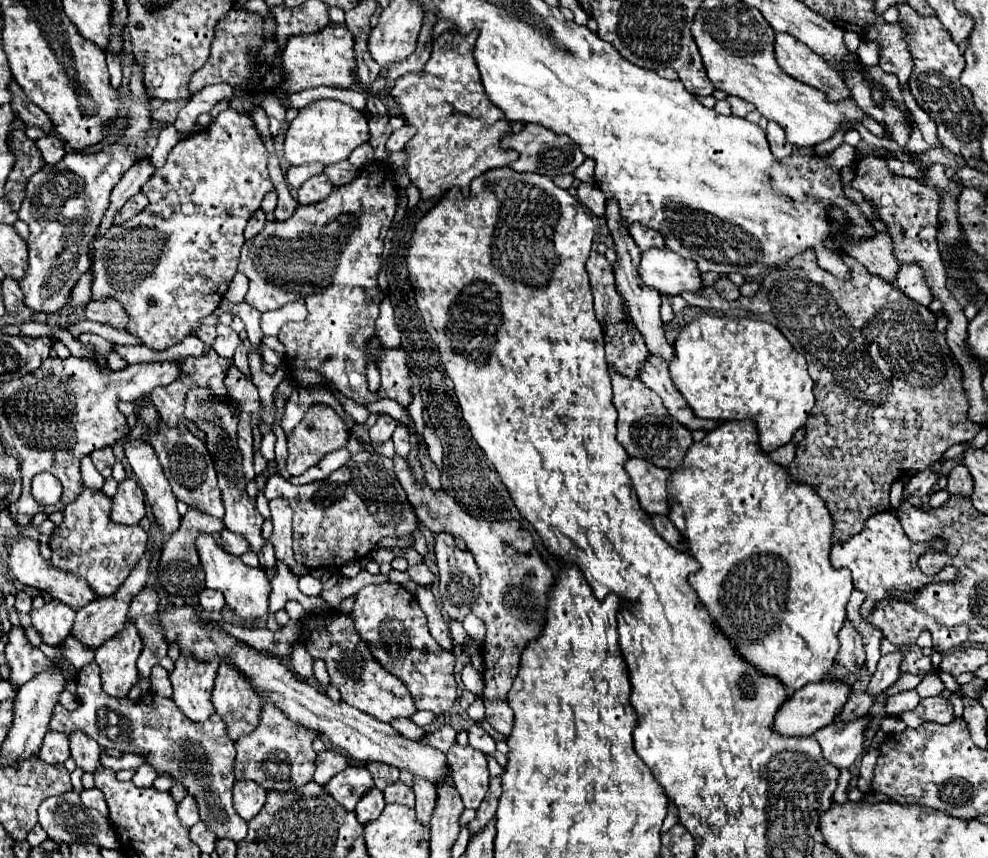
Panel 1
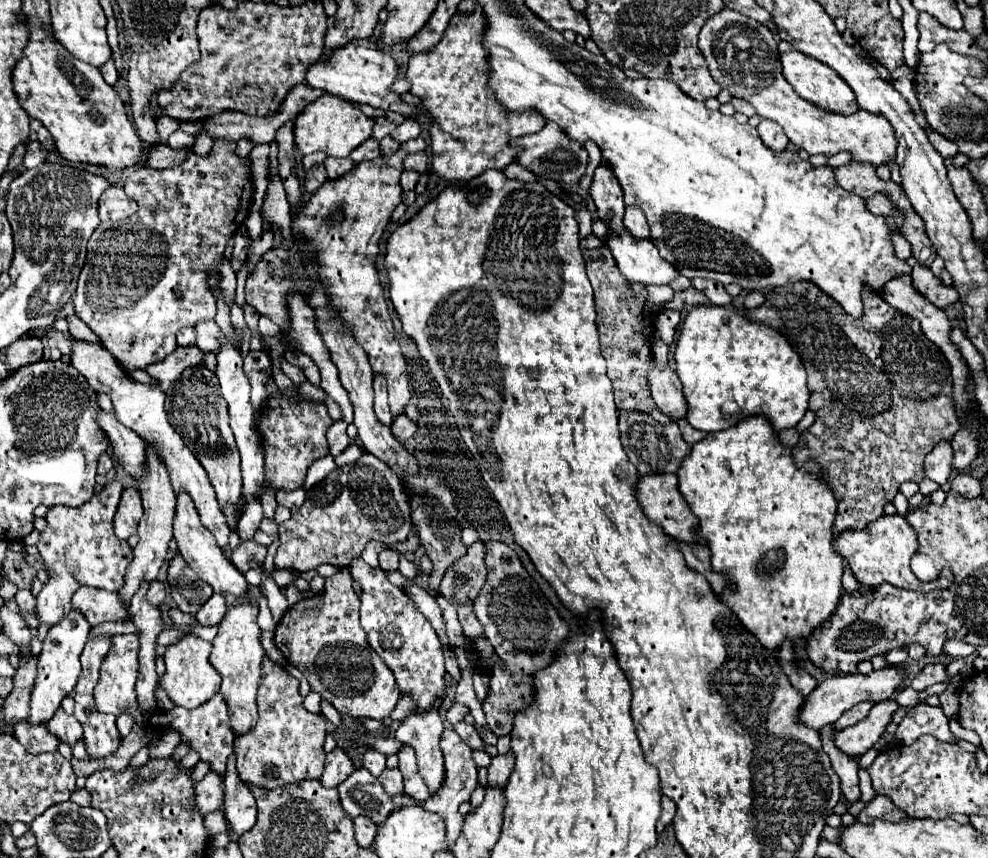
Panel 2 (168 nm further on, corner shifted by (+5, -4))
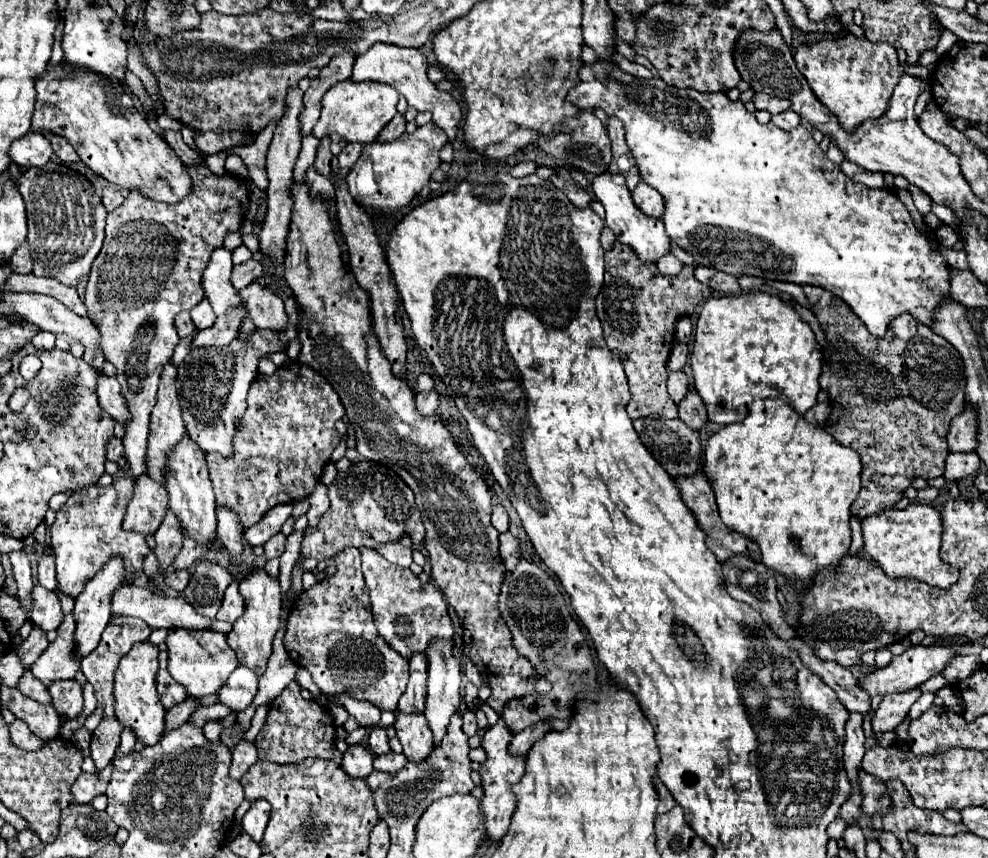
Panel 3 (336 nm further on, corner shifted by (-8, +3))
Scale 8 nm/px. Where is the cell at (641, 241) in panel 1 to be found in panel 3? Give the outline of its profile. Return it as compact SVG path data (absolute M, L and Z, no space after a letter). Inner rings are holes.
M639 182L633 190L633 200L645 216L661 218L661 214L663 214L663 196L659 196L659 192L655 192L655 188Z

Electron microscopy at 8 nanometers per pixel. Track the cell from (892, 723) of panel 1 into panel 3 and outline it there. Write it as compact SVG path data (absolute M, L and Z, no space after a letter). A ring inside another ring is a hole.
M923 693L920 698L913 704L910 708L908 717L911 720L919 718L925 710L928 710L930 706L934 703L935 694L933 693Z

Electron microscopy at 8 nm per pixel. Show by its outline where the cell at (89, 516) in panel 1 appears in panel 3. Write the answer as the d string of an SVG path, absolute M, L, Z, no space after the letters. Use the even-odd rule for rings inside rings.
M129 476L117 478L111 486L103 488L93 484L83 492L73 492L63 508L57 510L55 524L51 526L51 546L55 550L57 564L57 588L77 598L85 584L107 564L107 560L119 556L123 560L123 580L133 582L135 572L143 572L143 560L149 554L145 536L123 532L123 516L133 496L133 480Z

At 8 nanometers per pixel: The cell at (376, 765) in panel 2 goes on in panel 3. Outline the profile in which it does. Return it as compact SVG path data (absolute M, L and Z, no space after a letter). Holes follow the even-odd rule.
M371 728L371 732L369 732L369 748L371 748L371 752L373 754L387 754L387 752L391 752L391 748L389 748L389 738L387 738L387 734L385 734L385 728Z

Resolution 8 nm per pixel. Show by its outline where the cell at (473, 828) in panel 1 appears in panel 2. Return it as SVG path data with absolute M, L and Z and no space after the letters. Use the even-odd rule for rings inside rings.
M508 751L504 755L496 755L488 767L488 785L504 787L512 769L514 769L514 753L512 751Z

